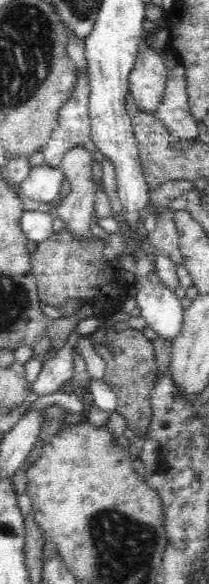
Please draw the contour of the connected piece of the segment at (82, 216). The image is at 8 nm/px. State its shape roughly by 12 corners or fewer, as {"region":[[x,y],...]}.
{"region":[[73,145],[63,171],[71,185],[54,214],[74,237],[93,236],[97,187],[92,153]]}

